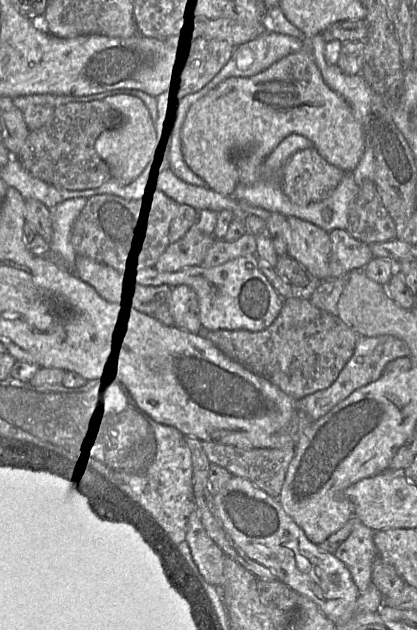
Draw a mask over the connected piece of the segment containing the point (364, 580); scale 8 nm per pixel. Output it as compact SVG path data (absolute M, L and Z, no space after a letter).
M356 521L349 537L334 553L349 570L360 593L365 592L372 583L372 567L377 557L374 533L372 529Z

